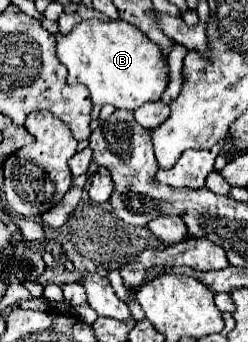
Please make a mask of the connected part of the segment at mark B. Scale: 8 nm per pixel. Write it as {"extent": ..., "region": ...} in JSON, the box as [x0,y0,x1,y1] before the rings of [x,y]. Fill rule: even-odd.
{"extent":[56,19,170,111],"region":[[[84,19],[70,35],[58,33],[56,39],[58,59],[68,69],[68,83],[86,85],[94,105],[110,103],[118,109],[134,111],[144,103],[160,101],[160,95],[170,83],[168,59],[160,47],[128,21]]]}

